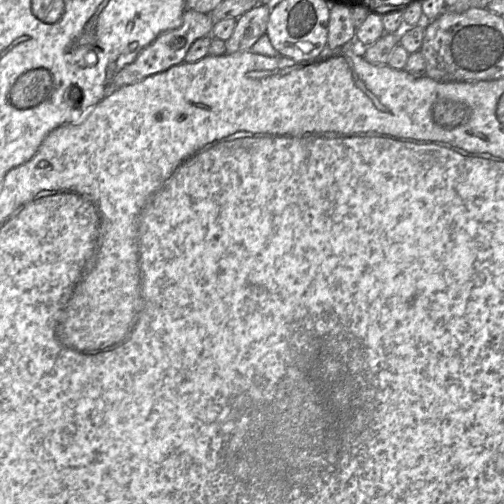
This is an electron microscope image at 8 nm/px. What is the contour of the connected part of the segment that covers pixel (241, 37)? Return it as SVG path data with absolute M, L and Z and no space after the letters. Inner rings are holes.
M260 4L241 15L231 37L225 41L227 53L250 50L266 34L270 11L269 4Z

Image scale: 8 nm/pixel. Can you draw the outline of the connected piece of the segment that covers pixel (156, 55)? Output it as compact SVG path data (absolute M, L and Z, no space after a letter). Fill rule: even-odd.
M185 10L179 27L160 34L152 43L143 48L135 60L124 66L113 78L111 90L135 83L143 78L165 71L184 61L190 46L199 38L210 35L213 22L206 13Z

